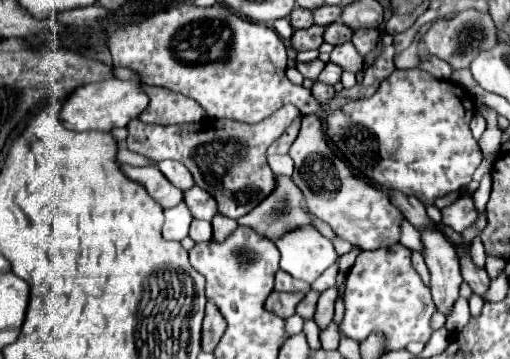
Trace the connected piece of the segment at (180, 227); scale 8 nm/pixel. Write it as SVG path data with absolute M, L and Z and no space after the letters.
M185 202L165 210L165 224L163 224L163 238L165 240L183 240L189 234L191 212Z

